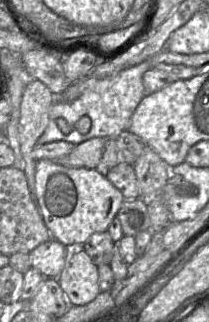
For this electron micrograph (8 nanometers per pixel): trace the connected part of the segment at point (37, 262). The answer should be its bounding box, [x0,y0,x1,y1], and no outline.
[29,238,68,278]

